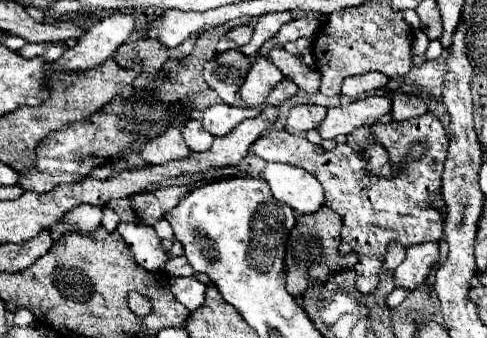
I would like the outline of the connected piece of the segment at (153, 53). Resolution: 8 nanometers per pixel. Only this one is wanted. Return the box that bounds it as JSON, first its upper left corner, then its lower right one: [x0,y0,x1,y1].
[114,35,198,73]

